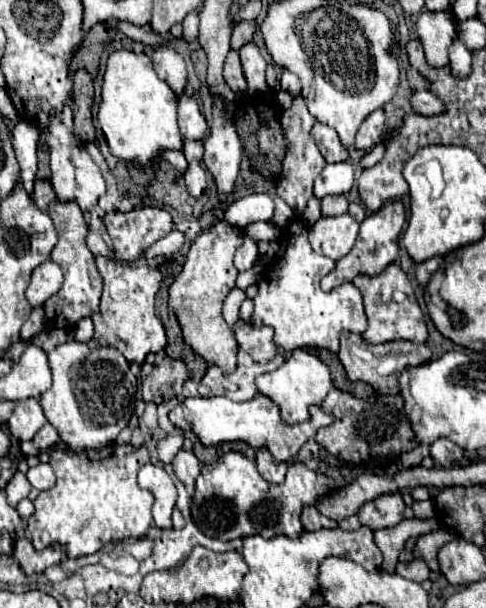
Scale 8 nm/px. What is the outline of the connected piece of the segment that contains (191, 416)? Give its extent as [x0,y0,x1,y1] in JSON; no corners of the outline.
[168,395,334,463]

